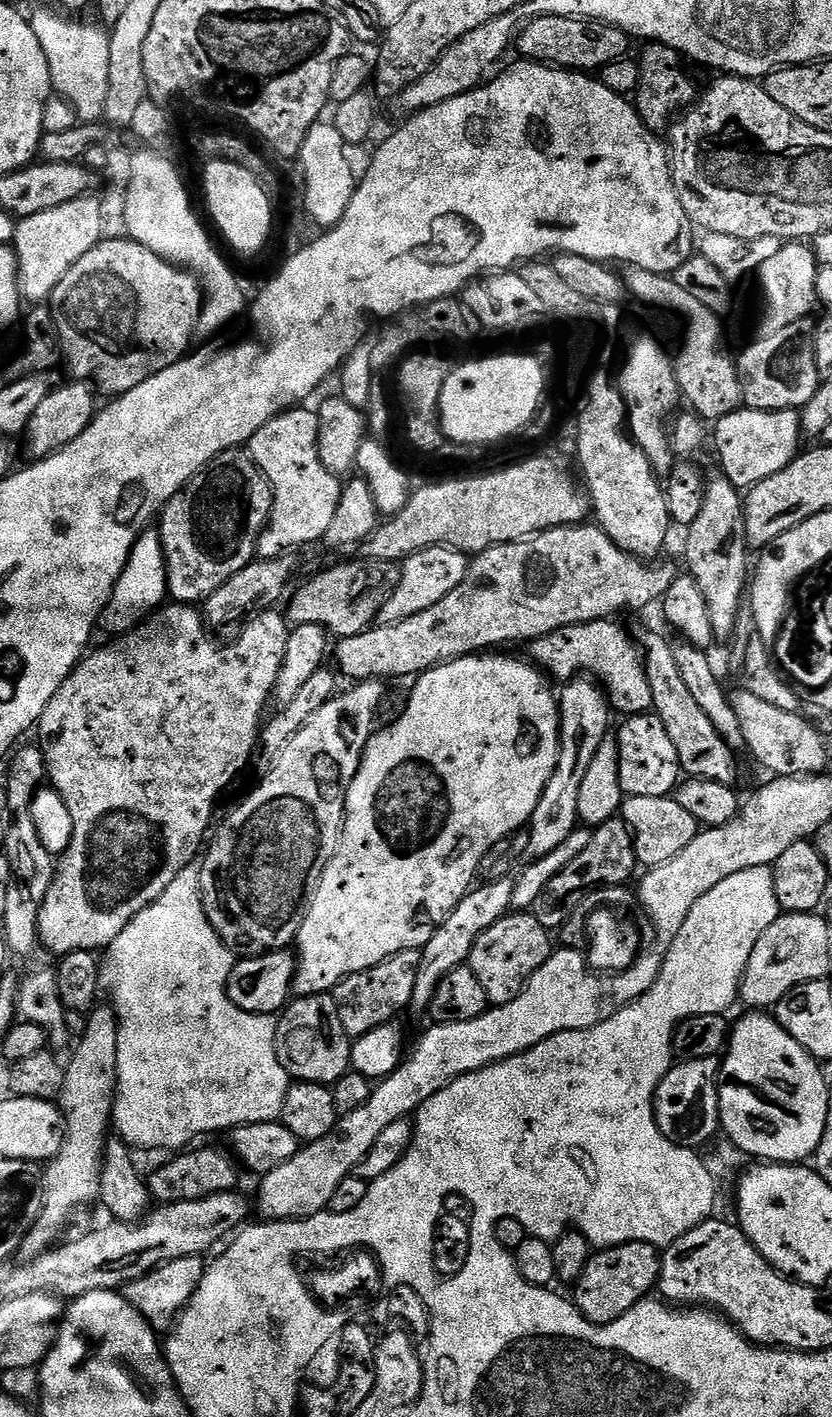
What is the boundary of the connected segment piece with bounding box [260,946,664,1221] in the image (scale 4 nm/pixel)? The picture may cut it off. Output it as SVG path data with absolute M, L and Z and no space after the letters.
M564 946L553 951L550 959L528 979L524 989L510 1002L489 1007L488 1011L478 1018L470 1018L466 1022L436 1022L420 1045L413 1052L411 1049L410 1055L400 1067L379 1081L380 1086L378 1084L375 1087L371 1098L366 1103L353 1107L353 1112L349 1116L347 1113L341 1119L337 1131L323 1136L321 1140L307 1143L294 1158L290 1158L290 1162L282 1162L282 1166L263 1173L261 1180L264 1181L260 1184L260 1212L264 1216L261 1217L265 1221L303 1220L306 1216L316 1216L325 1211L344 1179L353 1175L363 1165L364 1159L372 1153L373 1146L386 1134L386 1130L399 1120L408 1120L411 1112L412 1115L419 1113L420 1107L430 1098L434 1098L434 1094L450 1086L450 1082L474 1070L482 1070L500 1060L516 1056L519 1052L530 1050L538 1046L538 1042L559 1032L587 1030L610 1020L615 1012L621 1012L626 1005L633 1004L639 996L645 996L652 989L663 965L664 961L659 955L656 957L644 954L622 972L597 974L586 963L583 951Z

